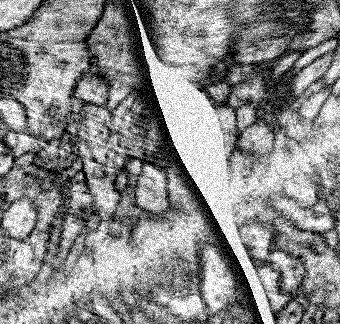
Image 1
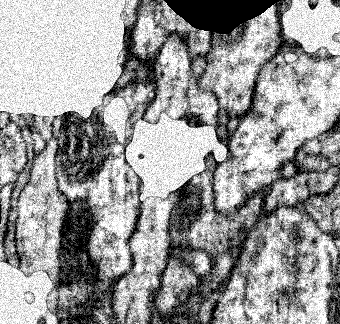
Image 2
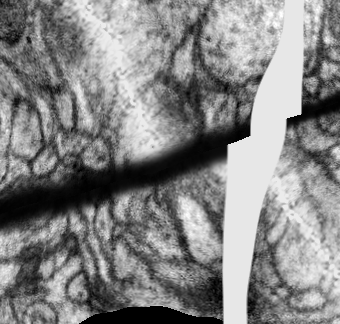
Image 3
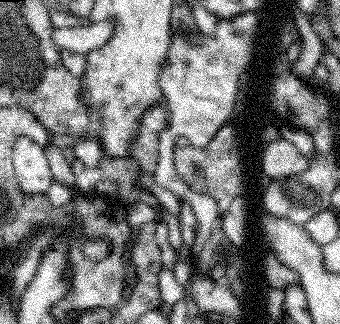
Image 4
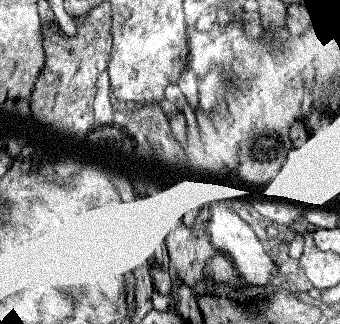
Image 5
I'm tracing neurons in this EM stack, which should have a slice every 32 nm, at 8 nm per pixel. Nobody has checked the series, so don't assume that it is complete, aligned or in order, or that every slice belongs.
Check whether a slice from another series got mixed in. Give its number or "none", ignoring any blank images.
2

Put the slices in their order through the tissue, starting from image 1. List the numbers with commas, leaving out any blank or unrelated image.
1, 3, 5, 4

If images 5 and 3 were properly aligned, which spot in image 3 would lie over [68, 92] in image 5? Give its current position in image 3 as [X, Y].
[156, 19]

